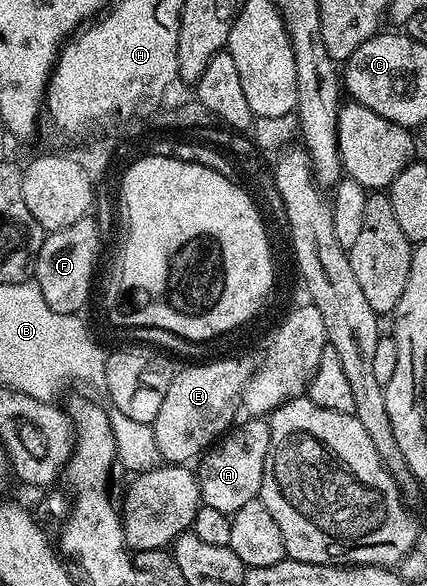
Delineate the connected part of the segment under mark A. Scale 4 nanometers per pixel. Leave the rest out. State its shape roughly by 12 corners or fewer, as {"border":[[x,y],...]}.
{"border":[[270,422],[232,426],[197,463],[202,506],[258,496]]}

